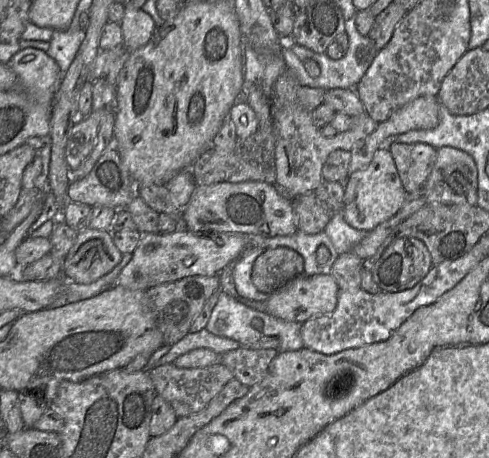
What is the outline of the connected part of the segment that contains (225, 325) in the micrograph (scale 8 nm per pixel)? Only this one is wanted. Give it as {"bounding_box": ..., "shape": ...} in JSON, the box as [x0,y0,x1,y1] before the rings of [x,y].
{"bounding_box":[205,262,304,351],"shape":[[[231,262],[218,274],[220,288],[223,292],[220,293],[205,328],[216,336],[235,340],[241,346],[251,345],[263,337],[277,337],[280,342],[280,350],[294,351],[303,348],[304,344],[301,336],[301,326],[303,323],[278,319],[267,312],[254,310],[237,299],[237,292],[232,278],[232,268],[234,265],[235,262]]]}

